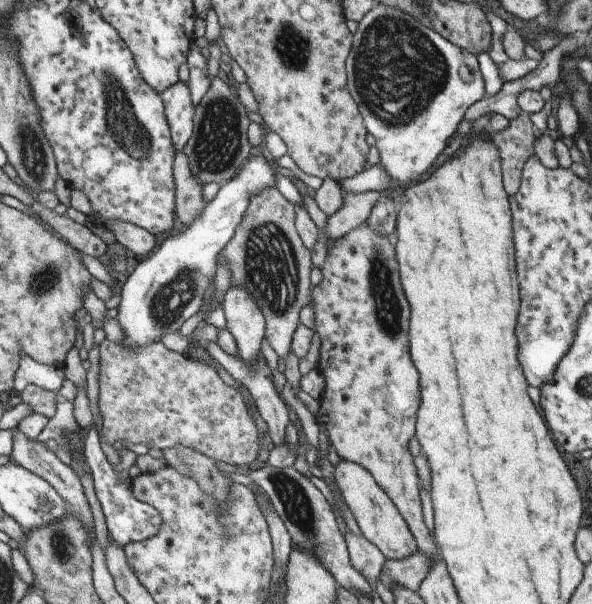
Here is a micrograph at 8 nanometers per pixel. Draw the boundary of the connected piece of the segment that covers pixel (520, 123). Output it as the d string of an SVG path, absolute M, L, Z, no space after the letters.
M522 112L510 119L509 126L501 132L489 133L491 142L499 150L503 170L503 186L508 195L517 194L521 186L522 170L527 160L535 154L533 122L530 113Z

